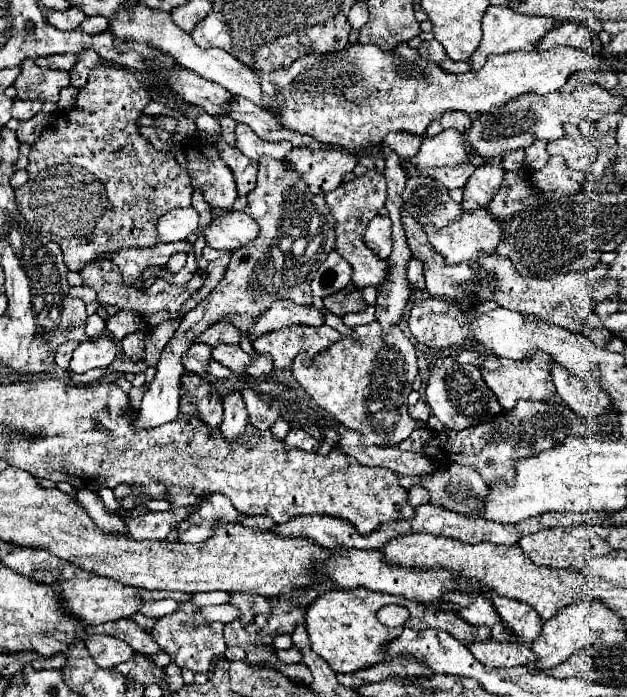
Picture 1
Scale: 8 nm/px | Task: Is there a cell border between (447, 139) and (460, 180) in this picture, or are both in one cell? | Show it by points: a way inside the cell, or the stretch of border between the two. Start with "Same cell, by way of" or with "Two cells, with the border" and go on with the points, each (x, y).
Two cells, with the border (423, 173), (425, 171), (430, 171), (431, 169), (436, 169), (439, 167), (465, 165), (473, 161)

